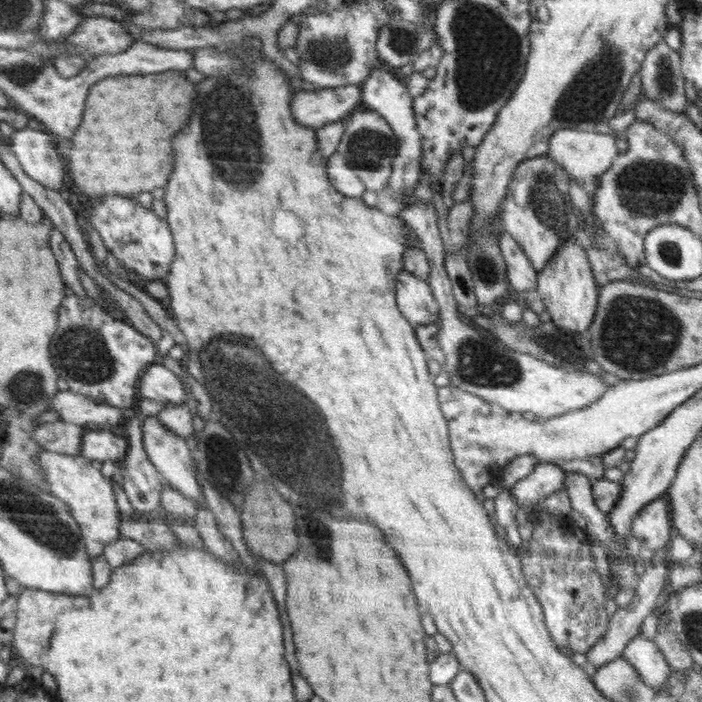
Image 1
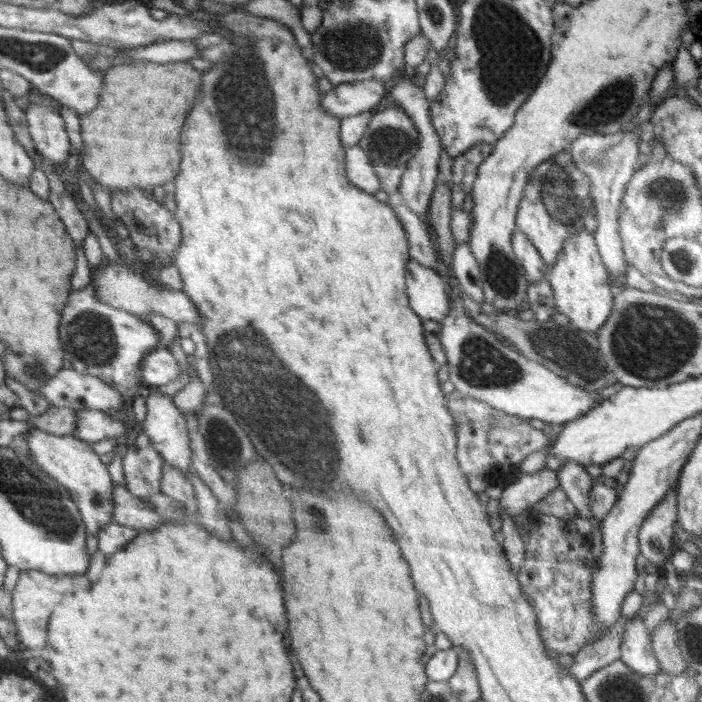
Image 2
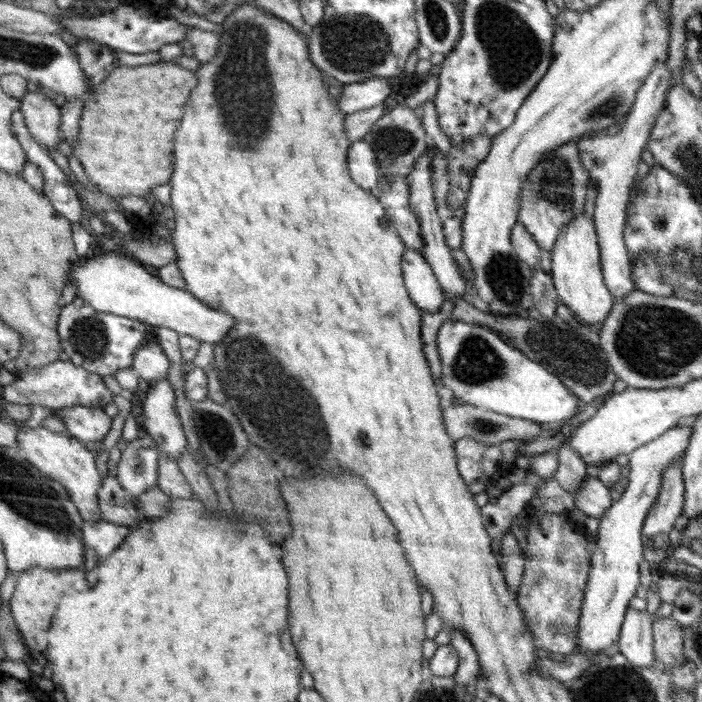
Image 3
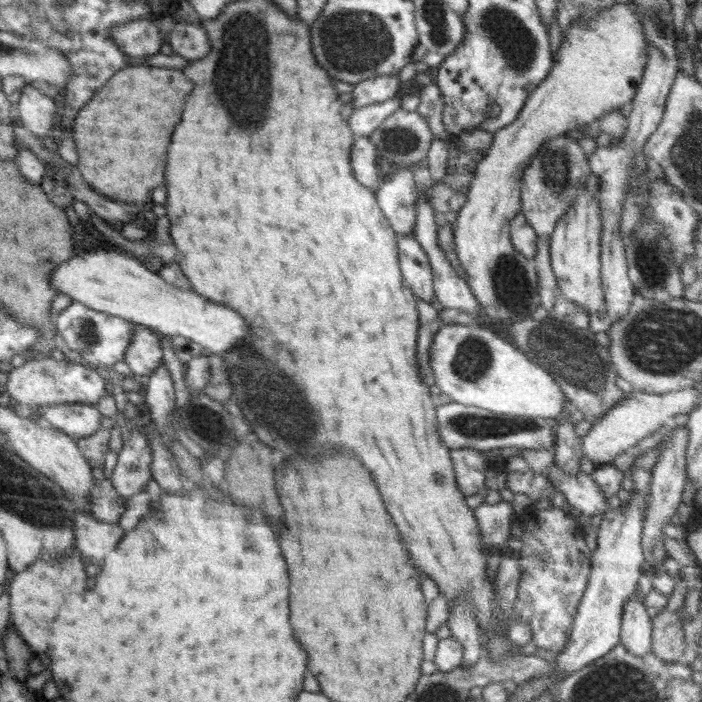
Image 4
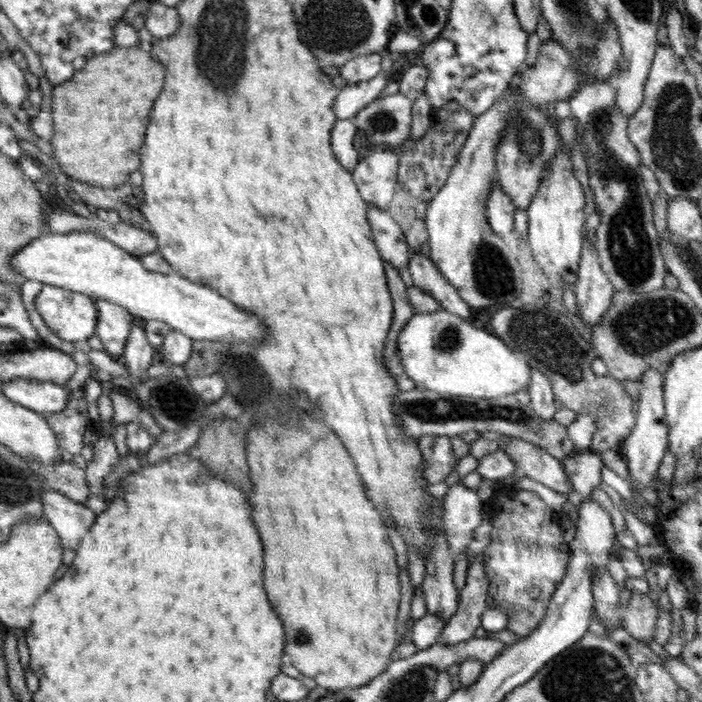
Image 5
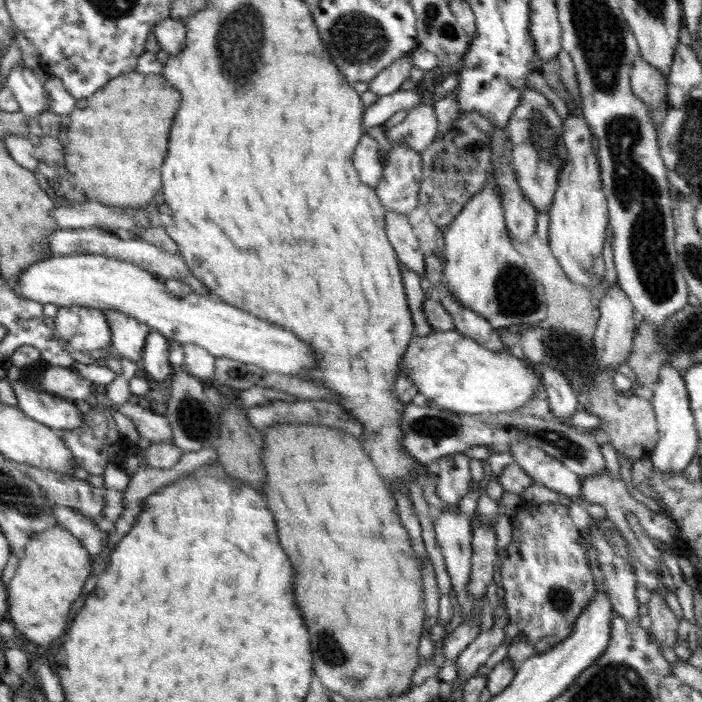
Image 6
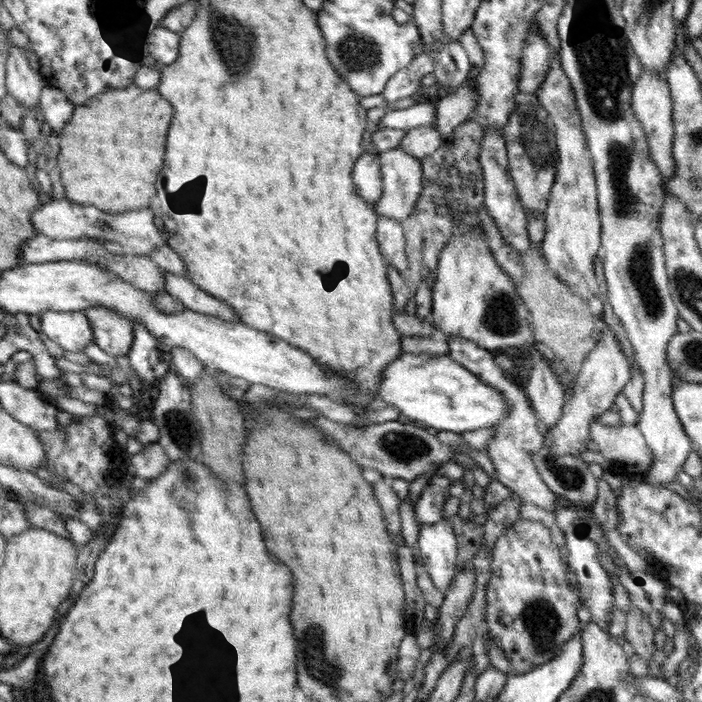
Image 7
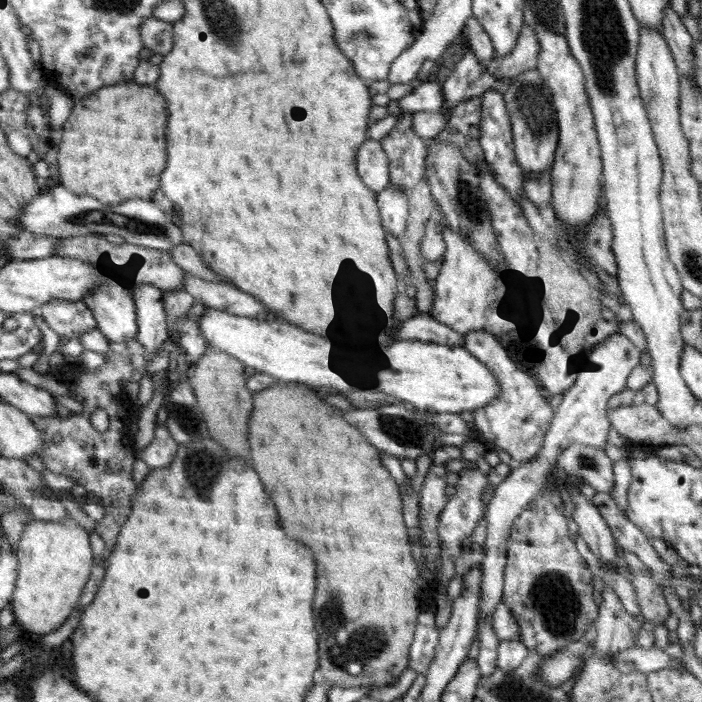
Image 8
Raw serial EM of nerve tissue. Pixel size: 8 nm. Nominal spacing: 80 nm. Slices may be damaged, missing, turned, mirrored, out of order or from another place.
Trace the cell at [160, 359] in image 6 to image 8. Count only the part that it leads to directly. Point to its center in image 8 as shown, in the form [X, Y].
[153, 330]

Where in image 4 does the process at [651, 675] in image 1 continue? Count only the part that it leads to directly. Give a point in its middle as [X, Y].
[636, 632]

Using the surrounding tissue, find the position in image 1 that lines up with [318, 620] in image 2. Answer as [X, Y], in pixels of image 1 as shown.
[321, 625]

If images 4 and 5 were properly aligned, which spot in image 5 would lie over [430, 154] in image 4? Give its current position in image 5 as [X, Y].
[409, 138]

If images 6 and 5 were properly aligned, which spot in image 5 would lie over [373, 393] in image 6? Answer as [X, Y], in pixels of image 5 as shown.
[350, 376]

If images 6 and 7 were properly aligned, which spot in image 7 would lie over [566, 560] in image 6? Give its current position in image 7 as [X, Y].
[551, 581]

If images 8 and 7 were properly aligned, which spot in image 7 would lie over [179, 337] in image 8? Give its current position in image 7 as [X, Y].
[170, 346]

